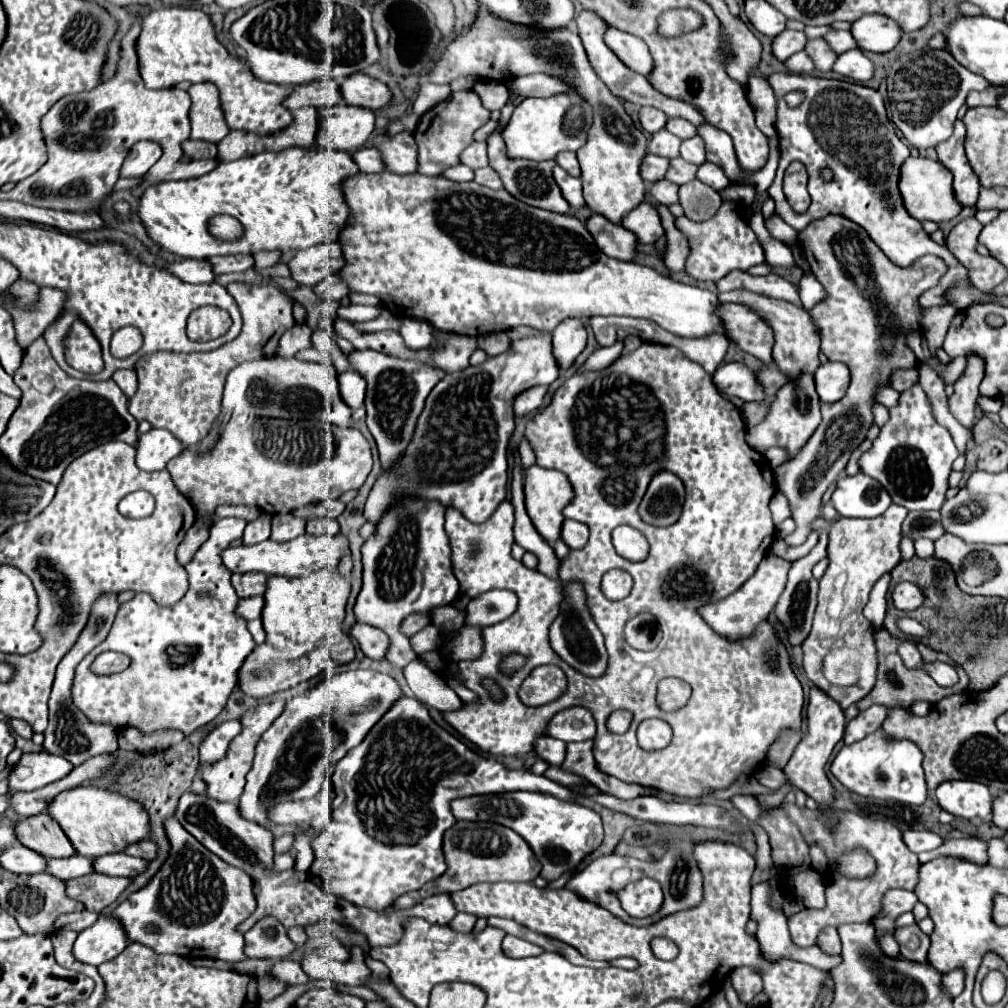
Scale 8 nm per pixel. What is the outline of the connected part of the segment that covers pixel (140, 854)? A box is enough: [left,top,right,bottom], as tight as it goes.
[123,840,157,860]

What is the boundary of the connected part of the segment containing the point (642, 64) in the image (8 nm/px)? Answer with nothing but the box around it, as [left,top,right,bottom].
[605,26,653,76]

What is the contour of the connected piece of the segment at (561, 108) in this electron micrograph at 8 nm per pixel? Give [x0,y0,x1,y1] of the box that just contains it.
[503,92,587,160]

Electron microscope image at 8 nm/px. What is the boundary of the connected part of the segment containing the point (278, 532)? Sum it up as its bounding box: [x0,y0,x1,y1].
[271,514,305,542]

